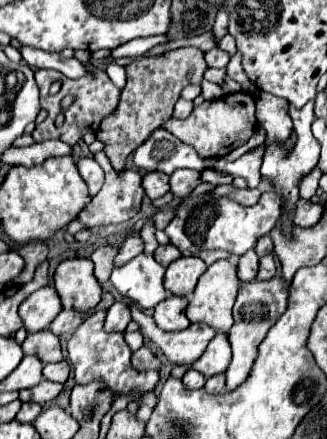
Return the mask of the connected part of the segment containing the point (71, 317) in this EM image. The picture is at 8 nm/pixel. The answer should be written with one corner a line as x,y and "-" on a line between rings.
63,310
57,320
49,326
49,330
57,336
65,336
69,332
73,332
83,320
85,320
87,314
81,314
81,312
75,312
75,310

